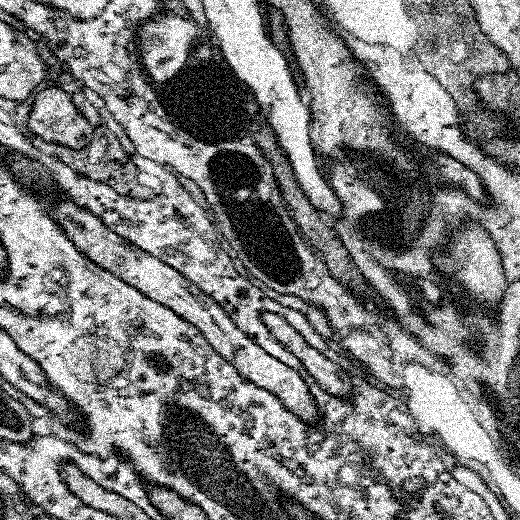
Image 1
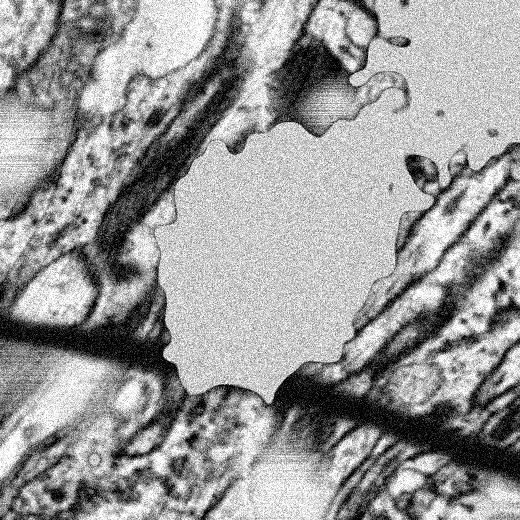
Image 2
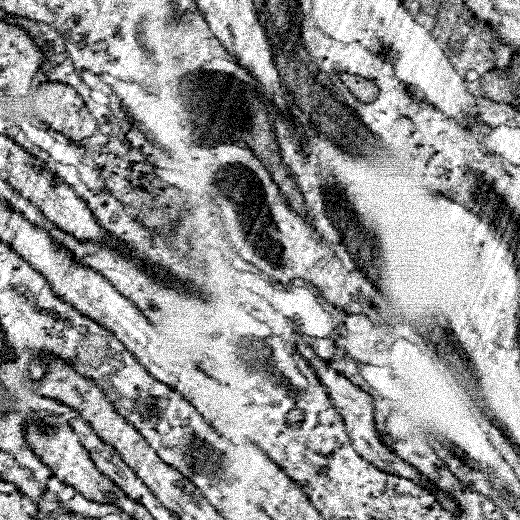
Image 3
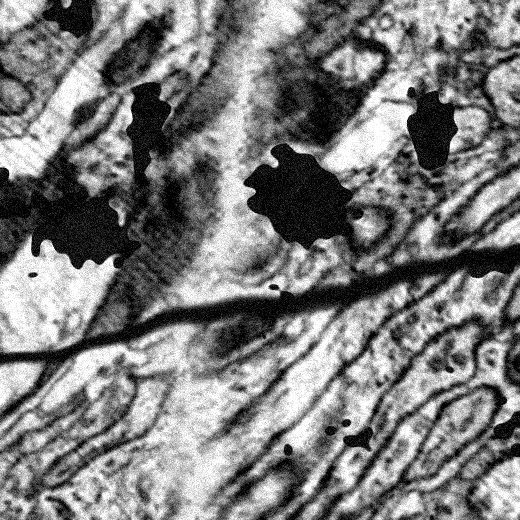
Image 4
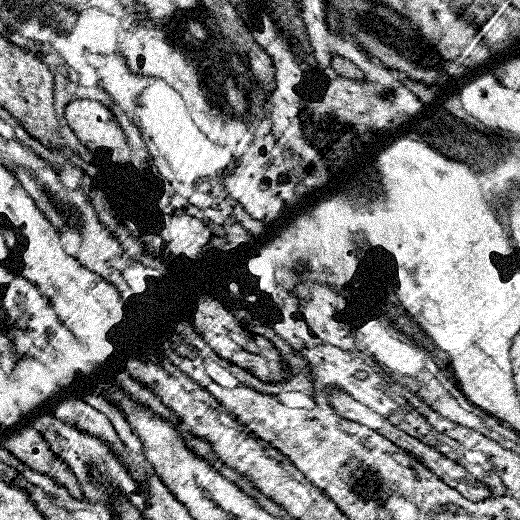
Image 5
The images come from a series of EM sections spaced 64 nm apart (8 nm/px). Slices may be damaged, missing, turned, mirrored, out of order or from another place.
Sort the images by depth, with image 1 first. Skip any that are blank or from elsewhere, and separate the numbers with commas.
1, 2, 3, 4, 5

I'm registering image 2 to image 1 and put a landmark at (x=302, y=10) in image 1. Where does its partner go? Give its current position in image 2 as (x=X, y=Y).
(x=229, y=34)

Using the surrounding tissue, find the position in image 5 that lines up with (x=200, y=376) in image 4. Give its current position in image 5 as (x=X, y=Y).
(x=276, y=389)

